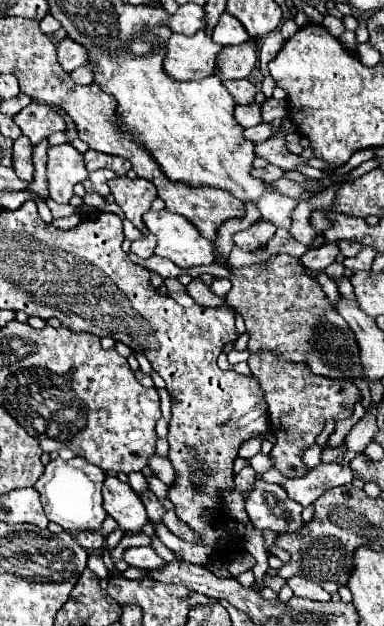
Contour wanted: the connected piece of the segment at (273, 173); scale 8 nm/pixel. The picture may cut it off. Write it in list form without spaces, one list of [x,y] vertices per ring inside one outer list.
[[[267,165],[265,169],[255,169],[253,175],[257,175],[259,179],[267,179],[271,183],[271,181],[281,179],[285,175],[285,171],[281,167],[277,167],[277,165]]]

